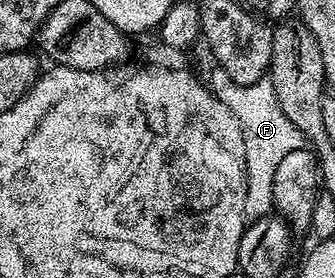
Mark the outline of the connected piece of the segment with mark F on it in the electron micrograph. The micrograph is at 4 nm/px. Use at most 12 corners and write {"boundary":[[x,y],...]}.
{"boundary":[[214,66],[211,92],[241,125],[242,213],[272,212],[273,174],[305,138],[270,78],[239,84]]}

